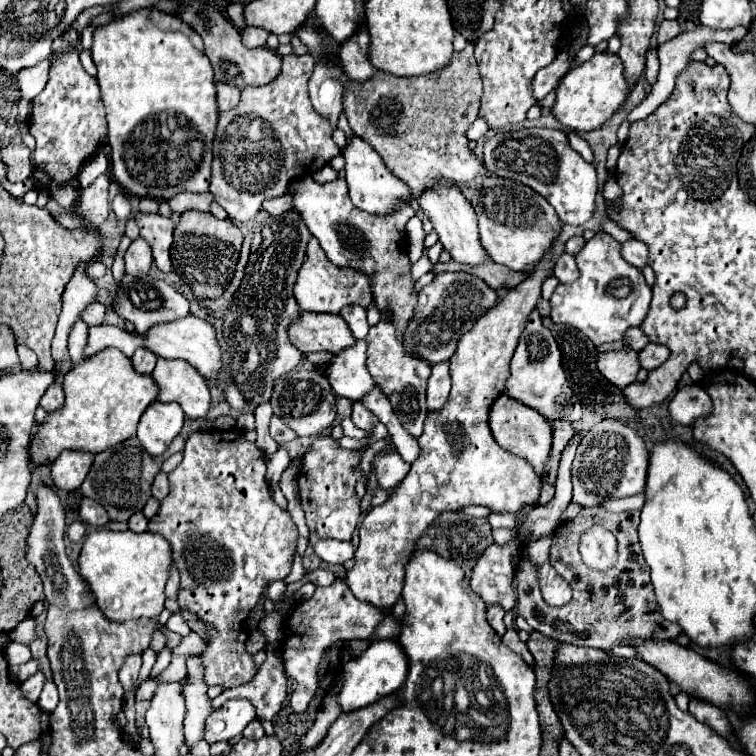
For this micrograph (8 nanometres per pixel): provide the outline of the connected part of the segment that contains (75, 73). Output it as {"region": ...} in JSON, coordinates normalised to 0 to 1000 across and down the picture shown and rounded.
{"region":[[[95,66],[90,71],[82,71],[66,93],[66,108],[61,116],[42,132],[42,153],[40,153],[40,177],[48,183],[48,198],[42,201],[42,217],[48,225],[56,225],[66,235],[63,254],[66,259],[87,278],[98,275],[103,267],[103,228],[108,214],[124,204],[130,196],[130,188],[140,180],[140,159],[138,159],[138,138],[132,127],[132,116],[122,101],[116,101],[106,85],[103,69]]]}

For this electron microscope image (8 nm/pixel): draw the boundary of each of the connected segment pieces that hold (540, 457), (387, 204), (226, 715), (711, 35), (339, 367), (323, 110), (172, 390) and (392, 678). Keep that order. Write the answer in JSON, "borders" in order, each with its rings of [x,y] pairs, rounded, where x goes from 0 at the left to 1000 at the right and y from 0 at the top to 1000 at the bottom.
{"borders":[[[[664,521],[661,529],[656,529],[651,534],[651,542],[648,542],[648,566],[651,566],[653,582],[659,585],[661,593],[667,593],[669,598],[675,598],[680,603],[688,603],[688,606],[698,608],[701,616],[706,622],[712,622],[712,627],[717,627],[717,619],[722,616],[728,593],[730,593],[728,561],[725,561],[725,556],[717,548],[712,548],[704,540],[696,540],[693,534],[685,534],[675,524]]],[[[474,180],[466,183],[466,188],[458,190],[458,196],[452,198],[455,209],[458,209],[458,241],[460,241],[460,257],[468,272],[474,272],[481,280],[497,283],[497,286],[513,286],[521,283],[526,278],[526,272],[532,267],[542,267],[545,257],[542,249],[524,235],[511,217],[505,217],[505,209],[495,201],[495,196],[489,196],[489,190],[484,190],[481,185],[474,185]]],[[[302,926],[291,939],[280,942],[270,955],[270,979],[304,981],[339,950],[339,939],[328,926]]],[[[921,34],[915,42],[905,42],[905,45],[894,48],[894,50],[889,50],[886,56],[876,58],[876,61],[870,63],[870,77],[873,77],[873,98],[870,98],[870,106],[868,106],[868,111],[862,114],[860,124],[831,151],[831,161],[839,164],[839,161],[844,161],[844,159],[857,156],[857,153],[886,127],[886,122],[892,119],[892,111],[894,111],[897,98],[910,87],[910,77],[913,77],[913,71],[923,63],[923,58],[934,58],[934,53],[944,53],[944,56],[958,56],[958,58],[968,61],[968,58],[979,56],[984,48],[987,48],[987,37],[971,37],[971,40],[960,42],[960,40],[937,40],[934,34]]],[[[474,450],[468,458],[439,468],[434,479],[421,481],[418,487],[431,492],[431,500],[447,524],[466,532],[476,529],[476,524],[497,511],[484,489],[484,450]]],[[[429,85],[415,87],[410,103],[410,132],[415,146],[429,153],[439,172],[447,169],[447,153],[452,148],[452,111],[447,111],[447,95]]],[[[209,474],[201,500],[212,516],[212,532],[235,532],[243,548],[254,556],[272,550],[278,540],[278,519],[272,503],[262,495],[259,487],[243,476]]],[[[500,847],[489,852],[489,857],[474,873],[463,873],[455,886],[458,899],[447,918],[447,934],[452,944],[463,944],[468,939],[492,934],[503,923],[524,915],[532,907],[532,902],[537,899],[537,865],[521,847]]]]}

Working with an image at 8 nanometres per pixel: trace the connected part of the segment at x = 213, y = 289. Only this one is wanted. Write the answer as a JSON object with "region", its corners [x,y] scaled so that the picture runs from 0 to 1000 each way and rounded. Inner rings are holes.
{"region":[[[246,278],[238,283],[238,291],[230,302],[228,323],[228,349],[233,362],[254,381],[262,394],[288,394],[296,378],[304,373],[315,336],[320,325],[320,307],[310,299],[304,288],[288,291],[278,280]]]}

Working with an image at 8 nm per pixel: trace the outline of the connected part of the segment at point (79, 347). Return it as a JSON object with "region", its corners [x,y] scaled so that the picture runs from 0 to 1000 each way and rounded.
{"region":[[[103,423],[98,429],[98,434],[93,437],[93,444],[90,444],[90,466],[95,471],[95,481],[106,481],[111,476],[108,466],[111,466],[111,458],[114,458],[114,437],[116,431],[110,423]]]}

